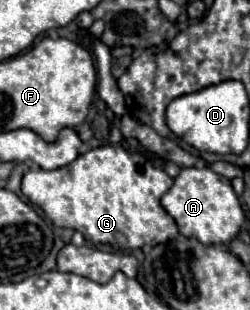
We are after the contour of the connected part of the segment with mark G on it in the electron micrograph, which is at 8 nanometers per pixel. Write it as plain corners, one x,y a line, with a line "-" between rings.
100,146
80,154
72,164
60,170
42,170
30,168
22,178
22,194
36,206
44,210
44,214
60,228
70,228
80,234
92,245
110,244
114,248
142,248
144,244
156,246
174,238
178,228
174,220
164,212
160,198
172,186
172,178
158,168
148,156
140,152
128,152
122,146

